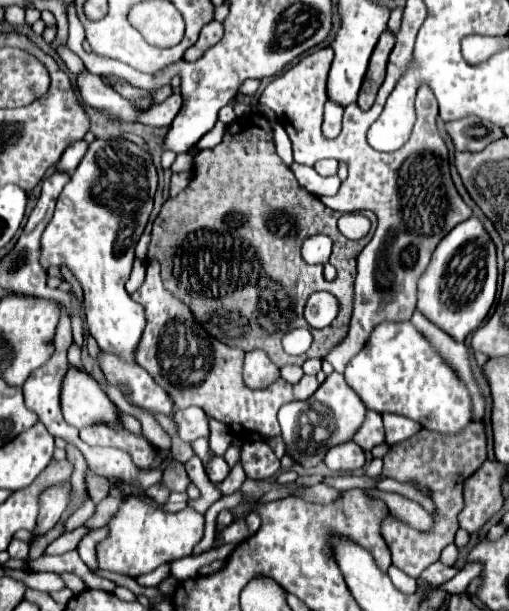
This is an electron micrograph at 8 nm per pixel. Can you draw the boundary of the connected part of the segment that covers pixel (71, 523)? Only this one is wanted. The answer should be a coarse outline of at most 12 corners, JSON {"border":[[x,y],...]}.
{"border":[[88,498],[80,510],[64,522],[64,532],[84,526],[92,514],[94,504]]}

